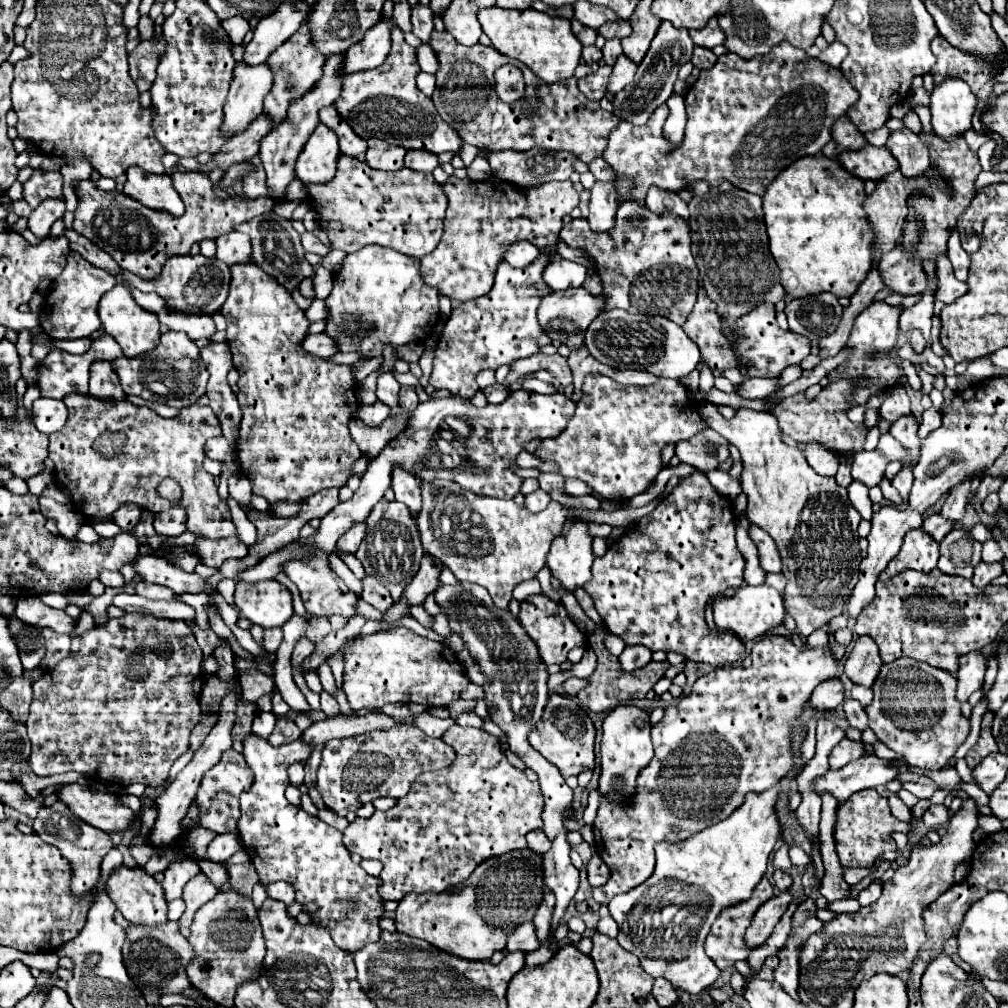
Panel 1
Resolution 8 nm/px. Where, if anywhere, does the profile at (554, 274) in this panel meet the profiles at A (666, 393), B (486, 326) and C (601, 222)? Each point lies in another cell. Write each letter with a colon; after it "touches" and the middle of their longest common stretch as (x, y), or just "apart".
A: apart
B: touches (543, 276)
C: apart

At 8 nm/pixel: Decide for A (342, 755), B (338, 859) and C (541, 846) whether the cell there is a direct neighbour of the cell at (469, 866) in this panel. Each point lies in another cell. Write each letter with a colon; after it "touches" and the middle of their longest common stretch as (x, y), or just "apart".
A: touches (434, 771)
B: touches (379, 889)
C: touches (528, 833)

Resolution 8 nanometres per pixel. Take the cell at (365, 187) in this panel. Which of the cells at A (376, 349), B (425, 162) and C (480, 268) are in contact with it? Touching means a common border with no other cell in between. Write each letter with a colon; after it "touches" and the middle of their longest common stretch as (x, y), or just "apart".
A: touches (386, 247)
B: touches (416, 170)
C: touches (443, 222)

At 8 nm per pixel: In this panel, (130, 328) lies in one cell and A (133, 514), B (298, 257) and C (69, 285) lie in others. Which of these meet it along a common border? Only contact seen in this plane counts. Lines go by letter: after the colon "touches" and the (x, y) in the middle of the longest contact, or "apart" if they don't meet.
A: apart
B: apart
C: touches (98, 303)

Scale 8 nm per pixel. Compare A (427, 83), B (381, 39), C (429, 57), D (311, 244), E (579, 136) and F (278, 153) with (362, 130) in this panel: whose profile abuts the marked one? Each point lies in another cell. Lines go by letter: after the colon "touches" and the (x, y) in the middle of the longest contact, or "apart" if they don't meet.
A: touches (419, 88)
B: touches (384, 59)
C: touches (417, 60)
D: apart
E: touches (442, 117)
F: touches (340, 91)

